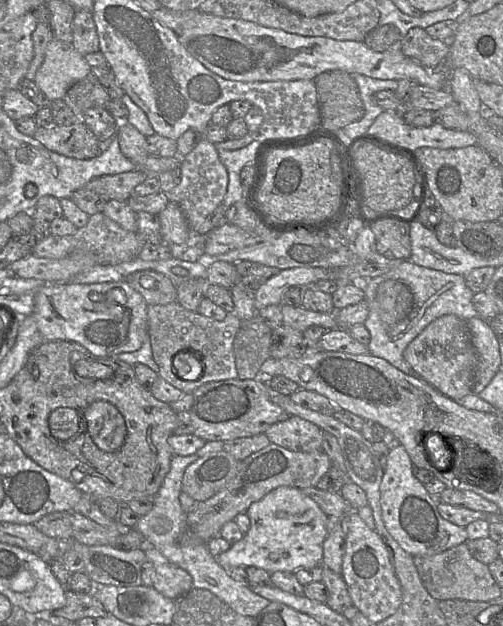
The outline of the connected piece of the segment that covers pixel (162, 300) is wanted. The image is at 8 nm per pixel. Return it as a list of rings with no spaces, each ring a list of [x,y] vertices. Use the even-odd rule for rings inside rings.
[[[141,270],[130,274],[125,281],[141,294],[148,305],[166,305],[177,301],[177,287],[161,273]]]

